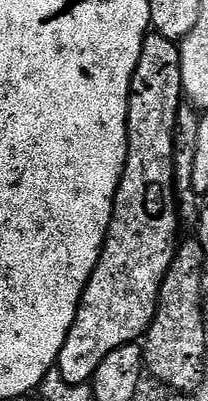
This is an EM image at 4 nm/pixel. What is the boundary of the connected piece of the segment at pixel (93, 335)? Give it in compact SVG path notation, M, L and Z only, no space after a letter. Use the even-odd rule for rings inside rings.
M158 34L147 35L131 83L127 107L127 165L119 179L115 209L107 227L107 242L83 292L71 333L65 338L65 346L57 361L58 375L63 376L69 385L86 385L106 356L145 337L154 322L159 292L175 260L175 239L179 236L179 212L175 209L175 115L179 112L179 100L183 99L179 44Z

